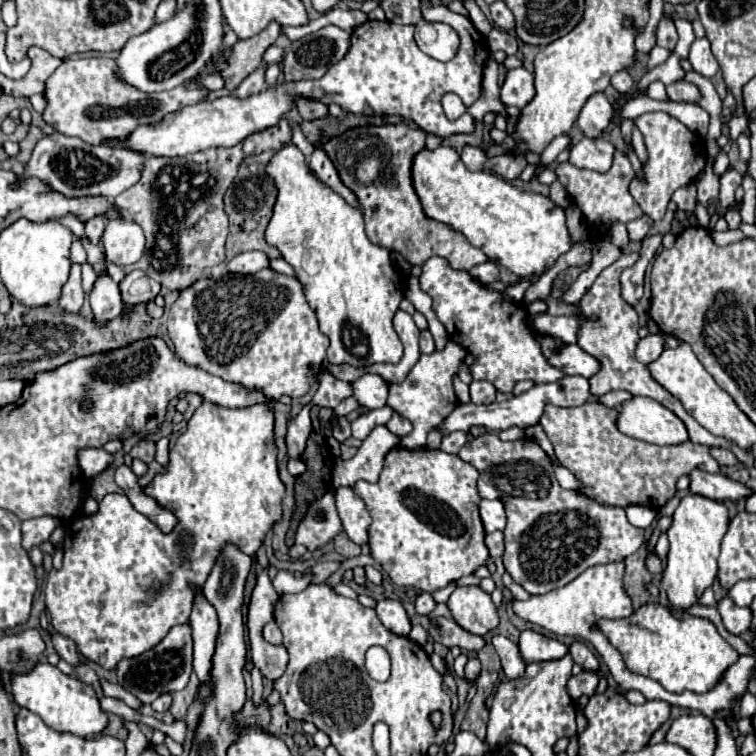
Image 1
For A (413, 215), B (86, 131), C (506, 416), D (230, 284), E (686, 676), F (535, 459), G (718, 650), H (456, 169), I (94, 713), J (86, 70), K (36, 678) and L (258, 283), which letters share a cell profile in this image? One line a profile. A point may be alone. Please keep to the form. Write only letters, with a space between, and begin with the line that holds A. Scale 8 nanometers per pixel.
A
B J
C
D L
E G
F
H
I K

